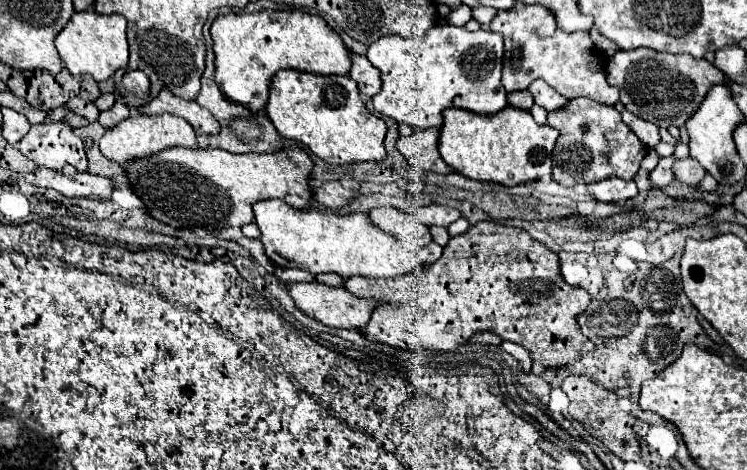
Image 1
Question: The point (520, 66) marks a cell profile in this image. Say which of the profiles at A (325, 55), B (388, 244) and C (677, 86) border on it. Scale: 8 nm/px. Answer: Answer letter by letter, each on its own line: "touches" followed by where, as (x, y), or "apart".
A: apart
B: apart
C: touches (608, 82)

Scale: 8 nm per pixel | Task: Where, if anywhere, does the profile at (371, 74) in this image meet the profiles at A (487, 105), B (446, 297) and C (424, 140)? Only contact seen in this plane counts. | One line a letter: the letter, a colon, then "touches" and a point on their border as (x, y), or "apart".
A: touches (380, 74)
B: apart
C: apart

